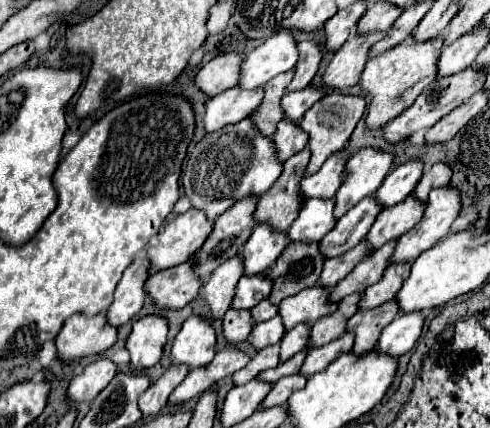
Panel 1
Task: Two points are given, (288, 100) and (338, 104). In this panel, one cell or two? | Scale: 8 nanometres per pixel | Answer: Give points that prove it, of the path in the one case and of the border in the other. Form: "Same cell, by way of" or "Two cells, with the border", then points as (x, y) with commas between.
Two cells, with the border (298, 123), (317, 101), (328, 95)

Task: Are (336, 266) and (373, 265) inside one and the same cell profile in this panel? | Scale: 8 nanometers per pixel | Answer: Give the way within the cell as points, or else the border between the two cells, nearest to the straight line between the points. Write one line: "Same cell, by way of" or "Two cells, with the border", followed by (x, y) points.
Two cells, with the border (332, 288), (339, 281), (345, 279), (363, 259), (372, 254), (372, 250)

